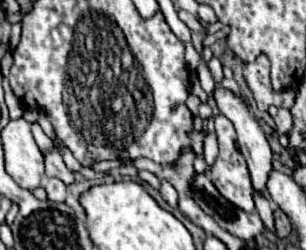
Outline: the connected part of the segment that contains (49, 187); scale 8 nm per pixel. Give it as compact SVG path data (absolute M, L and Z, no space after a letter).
M45 178L43 188L51 202L65 202L65 184L59 178Z

